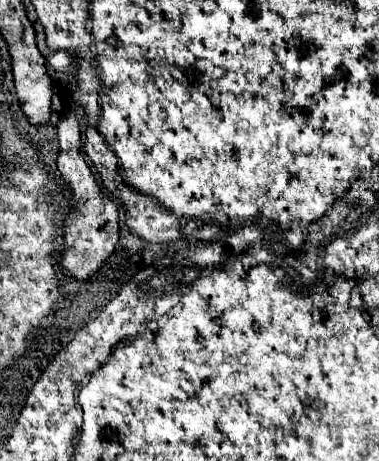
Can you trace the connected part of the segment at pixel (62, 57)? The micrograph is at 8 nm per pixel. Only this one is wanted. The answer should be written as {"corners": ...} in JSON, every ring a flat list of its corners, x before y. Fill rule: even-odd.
{"corners":[[60,50,60,52,52,52,52,54,46,58,46,62,48,62,54,70,68,70,68,68,72,68,74,58,72,58,68,52]]}

